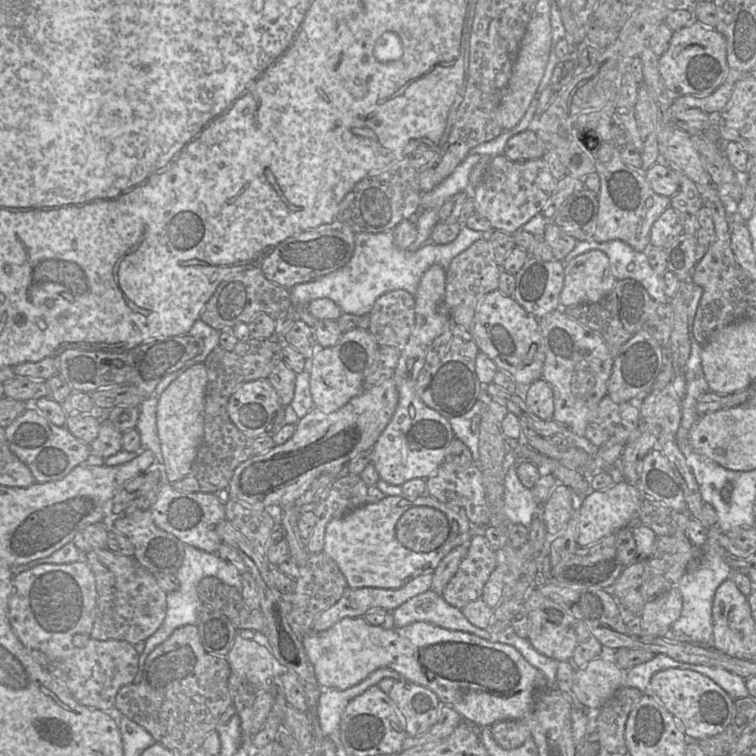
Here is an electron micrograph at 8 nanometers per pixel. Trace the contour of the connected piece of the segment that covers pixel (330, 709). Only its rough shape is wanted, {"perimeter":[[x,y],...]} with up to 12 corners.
{"perimeter":[[381,668],[345,690],[324,688],[315,710],[323,734],[342,752],[339,731],[346,706],[385,678]]}

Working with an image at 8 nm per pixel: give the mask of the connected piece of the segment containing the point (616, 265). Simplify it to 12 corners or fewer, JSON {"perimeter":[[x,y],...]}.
{"perimeter":[[620,240],[578,241],[563,262],[591,250],[608,256],[617,280],[639,282],[656,302],[670,302],[646,254]]}

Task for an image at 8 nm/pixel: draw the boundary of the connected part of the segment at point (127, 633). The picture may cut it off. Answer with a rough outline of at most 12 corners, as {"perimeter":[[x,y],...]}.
{"perimeter":[[83,553],[95,577],[91,638],[146,641],[167,592],[133,556]]}

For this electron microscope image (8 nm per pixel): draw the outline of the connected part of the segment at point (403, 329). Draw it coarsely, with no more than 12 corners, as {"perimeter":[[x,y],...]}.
{"perimeter":[[402,289],[375,301],[368,331],[402,351],[415,325],[415,296]]}

